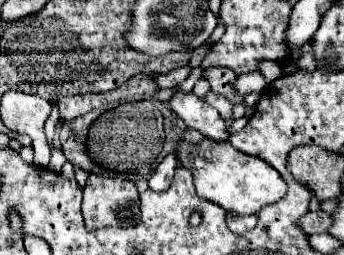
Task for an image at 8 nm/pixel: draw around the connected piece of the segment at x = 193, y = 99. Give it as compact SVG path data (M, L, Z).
M175 89L173 97L169 99L169 109L183 119L189 129L197 129L201 135L213 141L227 141L227 127L219 113L209 107L203 99L195 93L185 93L183 89Z

